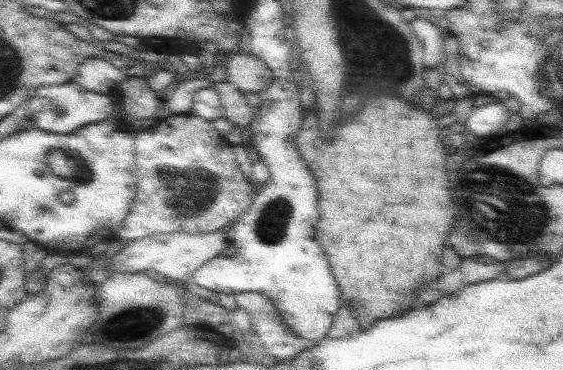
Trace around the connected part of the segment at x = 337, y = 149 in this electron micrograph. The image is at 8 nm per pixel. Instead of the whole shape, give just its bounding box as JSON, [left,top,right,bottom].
[296,95,454,330]

